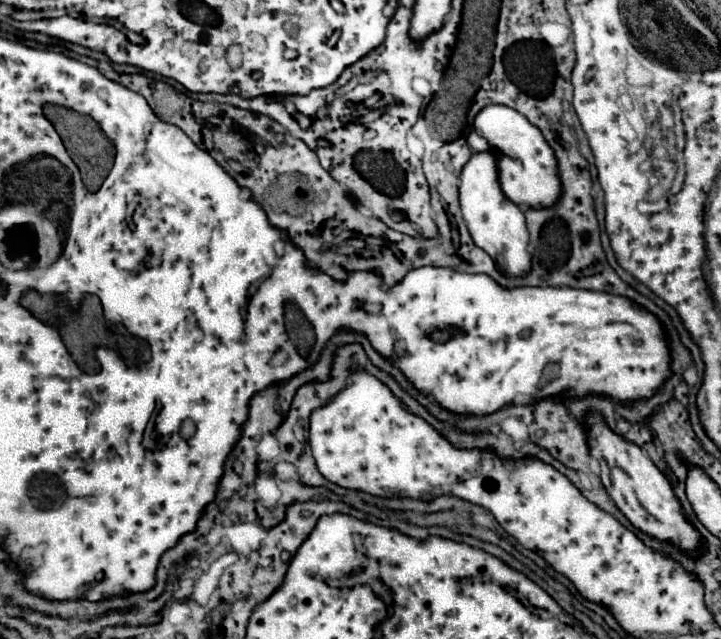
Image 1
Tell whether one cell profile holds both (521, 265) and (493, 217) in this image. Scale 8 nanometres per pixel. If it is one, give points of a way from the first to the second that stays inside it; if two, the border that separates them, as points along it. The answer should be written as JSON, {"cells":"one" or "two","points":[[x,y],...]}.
{"cells":"one","points":[[507,238]]}

